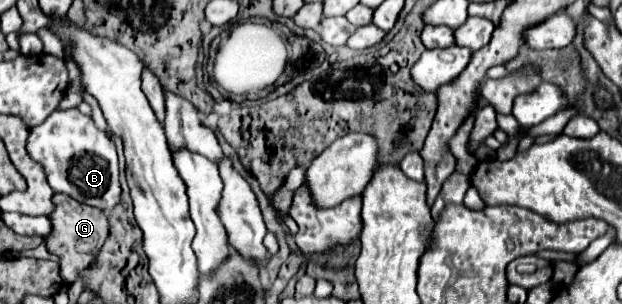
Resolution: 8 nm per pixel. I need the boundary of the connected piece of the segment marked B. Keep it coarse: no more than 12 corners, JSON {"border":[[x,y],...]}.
{"border":[[78,108],[30,128],[54,192],[118,204],[116,146]]}

